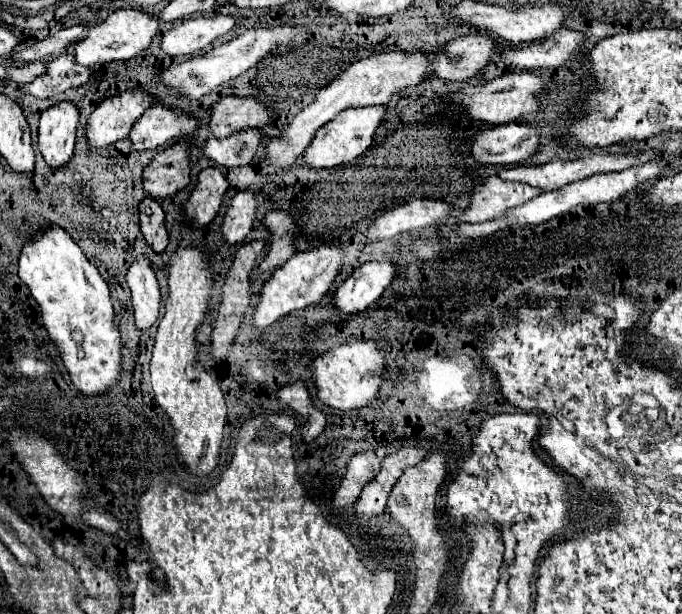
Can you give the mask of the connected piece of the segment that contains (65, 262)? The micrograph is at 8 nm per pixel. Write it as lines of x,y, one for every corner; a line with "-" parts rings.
51,224
39,236
39,242
25,244
19,256
19,278
27,284
33,298
41,306
43,324
59,350
59,356
69,372
75,388
85,396
101,396
115,388
121,380
121,334
115,324
115,310
111,304
111,294
107,282
101,278
99,270
85,258
81,248
71,240
71,236
61,228

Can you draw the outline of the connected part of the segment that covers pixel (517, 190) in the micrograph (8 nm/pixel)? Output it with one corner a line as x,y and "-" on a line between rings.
489,176
481,188
473,192
465,212
457,216
457,224
491,220
493,216
501,216
501,212
517,208
539,194
541,192
537,192
537,188
529,188
527,184
505,182
499,176

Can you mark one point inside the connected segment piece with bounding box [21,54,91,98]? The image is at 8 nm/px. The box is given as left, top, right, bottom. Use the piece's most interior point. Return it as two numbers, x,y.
63,73

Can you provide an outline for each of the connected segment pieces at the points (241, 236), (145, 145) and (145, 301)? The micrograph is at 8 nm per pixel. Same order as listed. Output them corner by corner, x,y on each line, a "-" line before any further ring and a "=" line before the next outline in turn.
239,192
229,200
221,222
221,236
227,244
239,244
245,240
255,220
255,194
=
153,104
143,112
143,116
133,124
129,140
133,150
145,152
155,150
177,134
187,134
197,128
197,120
181,114
179,110
169,110
163,104
=
145,256
137,258
135,264
127,272
127,284
131,288
131,302
133,302
133,316
135,326
139,330
147,330
155,324
159,318
161,308
161,292
157,278
149,266
149,260

